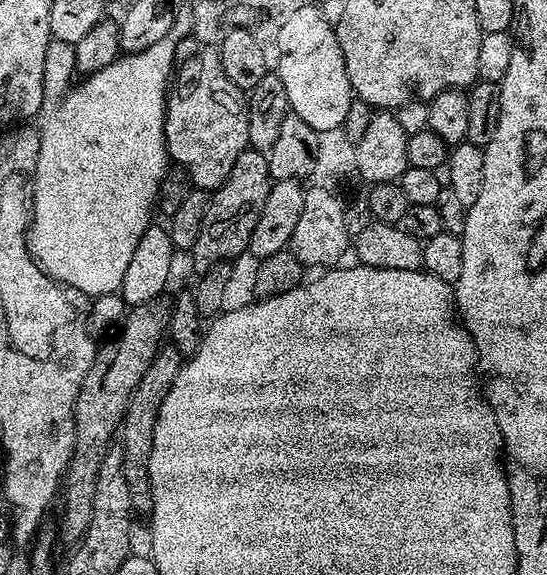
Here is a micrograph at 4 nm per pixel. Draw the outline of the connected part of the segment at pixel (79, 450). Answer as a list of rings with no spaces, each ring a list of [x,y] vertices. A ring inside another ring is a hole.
[[[163,300],[147,302],[144,305],[134,305],[127,310],[122,324],[119,326],[120,338],[117,341],[108,341],[101,344],[96,350],[96,358],[84,380],[84,386],[78,391],[76,400],[76,438],[74,451],[68,464],[68,472],[62,482],[62,501],[64,510],[60,513],[60,537],[69,547],[79,545],[90,527],[90,515],[94,512],[94,490],[98,484],[98,471],[102,468],[102,459],[106,459],[108,448],[114,443],[118,430],[124,420],[124,411],[128,408],[128,400],[138,387],[146,367],[155,359],[162,348],[162,342],[170,329],[170,309],[163,305]]]

